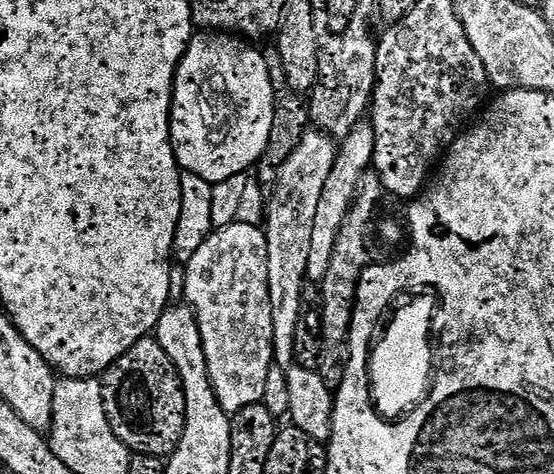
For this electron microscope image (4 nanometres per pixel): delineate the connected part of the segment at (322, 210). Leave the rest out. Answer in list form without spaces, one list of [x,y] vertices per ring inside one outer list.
[[[358,124],[349,136],[337,147],[336,157],[332,164],[332,172],[328,172],[328,180],[324,184],[324,192],[316,204],[314,223],[310,233],[310,245],[308,250],[308,262],[317,268],[326,267],[330,254],[333,252],[334,242],[337,240],[338,231],[346,219],[351,203],[359,189],[358,181],[362,173],[368,170],[368,163],[374,157],[374,143],[372,134],[365,125]]]

